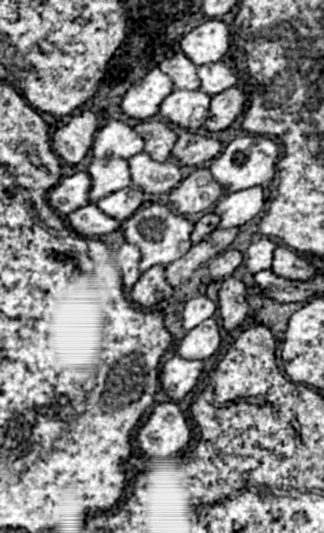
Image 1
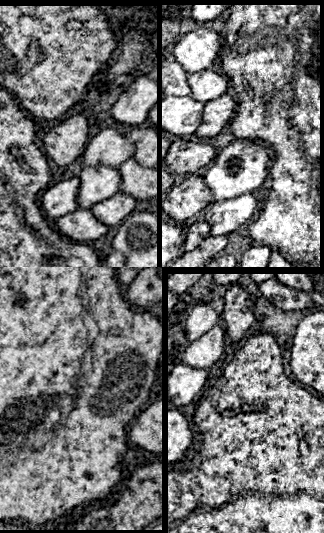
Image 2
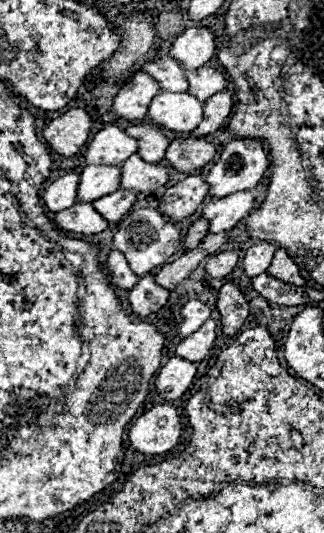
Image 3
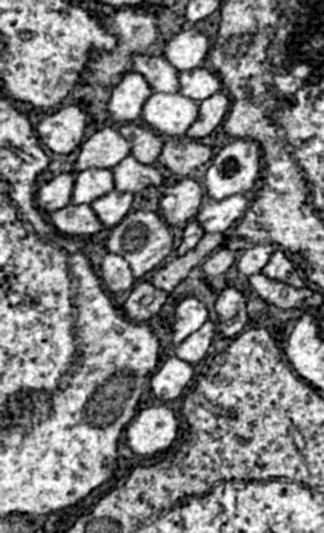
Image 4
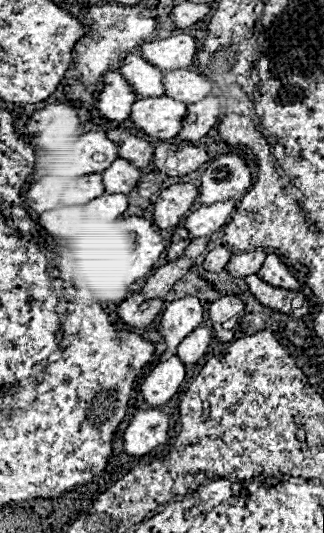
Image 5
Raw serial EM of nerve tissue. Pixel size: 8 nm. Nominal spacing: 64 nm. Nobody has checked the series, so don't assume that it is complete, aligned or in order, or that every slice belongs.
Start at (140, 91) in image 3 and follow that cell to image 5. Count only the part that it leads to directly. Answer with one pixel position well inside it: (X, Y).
(115, 102)

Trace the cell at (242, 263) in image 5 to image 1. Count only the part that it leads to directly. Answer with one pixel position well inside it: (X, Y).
(261, 256)

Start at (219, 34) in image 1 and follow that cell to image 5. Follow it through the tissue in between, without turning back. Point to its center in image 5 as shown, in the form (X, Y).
(178, 53)

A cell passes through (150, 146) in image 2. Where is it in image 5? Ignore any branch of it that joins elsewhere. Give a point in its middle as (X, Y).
(135, 149)

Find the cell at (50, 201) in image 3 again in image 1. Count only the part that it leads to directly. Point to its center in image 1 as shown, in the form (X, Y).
(74, 192)

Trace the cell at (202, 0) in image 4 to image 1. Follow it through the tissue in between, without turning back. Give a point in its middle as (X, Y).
(220, 3)

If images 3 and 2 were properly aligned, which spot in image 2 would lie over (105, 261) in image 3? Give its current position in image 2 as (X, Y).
(99, 266)

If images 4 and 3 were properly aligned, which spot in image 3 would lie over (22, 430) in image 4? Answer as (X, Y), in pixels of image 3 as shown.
(22, 430)

